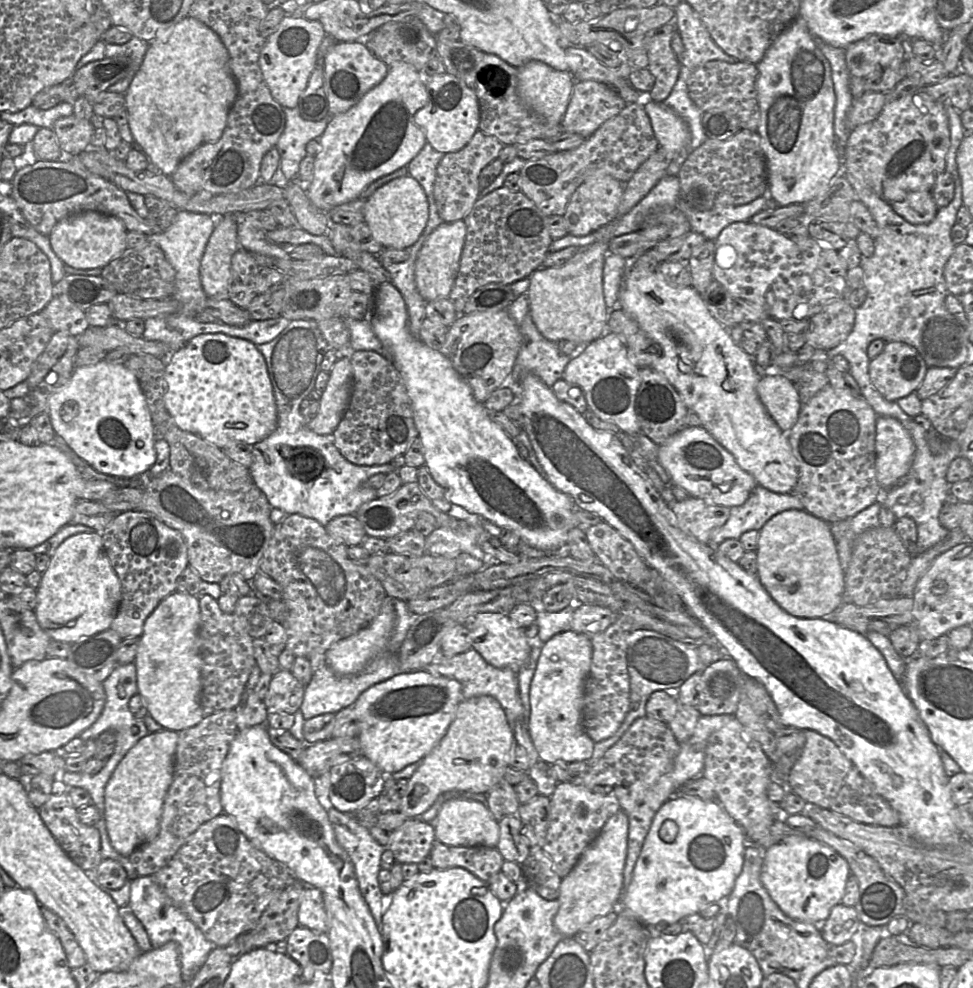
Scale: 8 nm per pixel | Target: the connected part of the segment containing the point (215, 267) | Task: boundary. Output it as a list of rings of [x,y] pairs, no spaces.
[[[234,213],[210,214],[214,231],[204,251],[200,278],[208,298],[227,299],[231,282],[231,260],[240,248]]]

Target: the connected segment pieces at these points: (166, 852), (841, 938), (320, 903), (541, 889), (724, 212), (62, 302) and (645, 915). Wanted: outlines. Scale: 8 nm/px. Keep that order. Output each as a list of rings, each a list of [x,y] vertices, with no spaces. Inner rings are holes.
[[[235,709],[222,710],[206,716],[198,725],[178,732],[174,777],[164,800],[159,833],[153,841],[139,846],[129,856],[138,877],[153,875],[165,867],[179,848],[203,823],[224,813],[220,800],[222,764],[237,732]]]
[[[840,903],[831,910],[829,917],[816,927],[830,946],[839,946],[852,940],[859,930],[859,925],[860,920],[855,907]]]
[[[304,887],[298,911],[300,926],[317,933],[327,933],[328,920],[322,892],[315,887]]]
[[[542,848],[530,849],[527,859],[520,866],[522,866],[525,887],[545,900],[558,899],[562,879],[555,872],[551,859]]]
[[[764,193],[753,201],[737,206],[716,207],[707,211],[699,211],[679,198],[677,208],[686,216],[691,230],[702,234],[706,239],[715,241],[721,231],[735,222],[748,222],[753,215],[764,209],[769,193]]]
[[[55,295],[41,311],[53,330],[72,336],[81,335],[89,328],[86,312],[71,303],[65,296]]]
[[[675,795],[666,801],[655,813],[644,840],[640,855],[635,864],[631,882],[628,888],[624,891],[618,907],[630,912],[643,925],[651,928],[657,925],[670,925],[680,922],[684,917],[698,914],[712,904],[723,903],[732,892],[736,879],[742,872],[746,846],[747,839],[742,828],[731,818],[722,805],[717,801],[704,801],[698,798],[685,798],[682,795]]]

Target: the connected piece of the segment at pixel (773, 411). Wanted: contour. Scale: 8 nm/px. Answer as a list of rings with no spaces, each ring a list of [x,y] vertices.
[[[780,373],[760,377],[758,397],[778,427],[788,433],[797,422],[801,402],[795,385]]]

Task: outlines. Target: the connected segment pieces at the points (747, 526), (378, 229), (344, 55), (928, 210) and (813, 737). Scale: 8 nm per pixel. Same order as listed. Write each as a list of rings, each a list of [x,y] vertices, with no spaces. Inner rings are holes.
[[[757,485],[744,504],[730,508],[728,520],[712,531],[711,543],[718,546],[727,539],[739,539],[747,531],[759,531],[773,516],[790,509],[804,510],[793,493],[779,494]]]
[[[401,176],[384,184],[366,200],[365,222],[373,237],[384,247],[403,250],[410,248],[424,231],[429,218],[426,193],[413,177]]]
[[[364,38],[336,42],[327,52],[323,64],[325,90],[331,116],[344,113],[355,106],[369,90],[383,81],[389,70],[389,66],[366,46]]]
[[[931,191],[911,192],[904,200],[890,205],[894,212],[913,225],[930,223],[939,209]]]
[[[805,730],[805,738],[802,753],[786,778],[786,785],[810,807],[830,808],[853,764],[832,740],[820,733]]]

